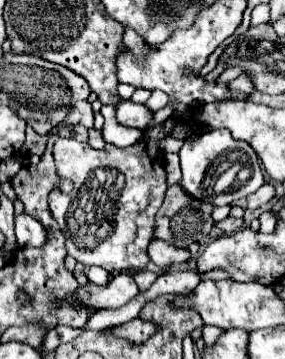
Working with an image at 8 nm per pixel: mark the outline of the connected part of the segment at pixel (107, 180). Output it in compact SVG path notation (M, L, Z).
M155 125L155 127L145 129L145 131L143 131L143 137L141 137L135 145L125 147L125 149L115 147L115 145L105 145L103 149L93 149L89 143L79 143L79 141L75 141L75 139L57 139L57 141L55 141L53 155L55 155L57 173L63 175L63 177L67 177L67 179L71 179L75 187L73 187L71 193L63 193L63 191L59 189L59 185L57 185L57 187L51 191L51 195L49 195L49 207L51 207L51 213L53 213L55 221L59 223L61 233L63 233L65 239L67 239L67 241L65 241L67 253L69 253L71 257L75 257L77 261L81 261L85 267L99 265L99 267L103 267L103 269L107 269L107 271L111 271L111 273L135 273L135 271L141 271L141 269L145 269L145 267L149 265L151 259L149 259L149 255L147 255L147 247L149 247L149 243L155 239L155 215L157 215L157 211L159 211L159 207L161 207L161 203L163 203L165 191L167 191L167 171L165 171L165 165L163 165L163 155L159 153L157 145L159 145L159 141L163 141L163 139L167 139L167 137L169 137L169 135L165 133L165 127L163 127L163 125Z

